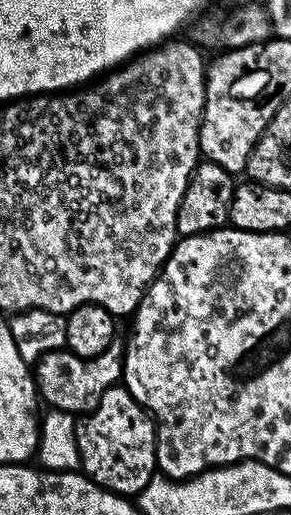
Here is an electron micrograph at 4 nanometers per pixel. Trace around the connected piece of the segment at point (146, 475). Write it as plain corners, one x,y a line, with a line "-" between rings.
116,384
114,386
111,386
109,389
106,390
101,396
101,400
98,402
98,404
95,406
95,409
90,412
90,414
86,415
80,415
75,422
75,439
77,440
77,446
78,446
78,452
79,452
79,461
80,461
80,467
82,468
82,471
85,473
85,475
90,478
94,484
103,486
107,489
112,489
118,493
122,494
129,494
129,493
139,493
140,490
143,490
144,487
148,485
148,483
151,481
153,477
153,471
150,469
153,467
156,467
157,459
155,456
155,432
154,429
151,427
149,429
149,424
151,425
150,417
148,416
148,413
143,409
142,403
136,401
136,399
133,397
133,395
130,392
130,389
128,387
125,387
121,384

